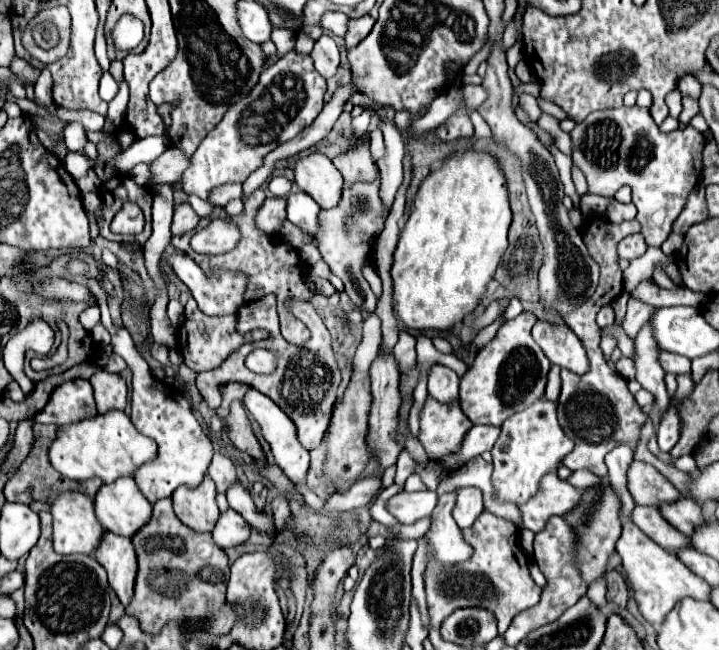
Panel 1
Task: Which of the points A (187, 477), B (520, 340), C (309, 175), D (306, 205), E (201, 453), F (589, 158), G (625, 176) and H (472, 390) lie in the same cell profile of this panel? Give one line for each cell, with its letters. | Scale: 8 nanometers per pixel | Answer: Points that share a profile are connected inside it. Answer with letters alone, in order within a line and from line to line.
A E
B H
C
D
F G

